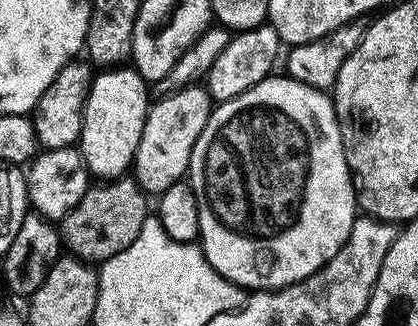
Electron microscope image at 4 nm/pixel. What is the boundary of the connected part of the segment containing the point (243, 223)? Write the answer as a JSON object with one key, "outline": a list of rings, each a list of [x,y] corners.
{"outline":[[[278,76],[265,77],[263,81],[256,83],[256,87],[244,91],[236,99],[228,99],[215,104],[204,131],[200,131],[200,139],[196,139],[196,143],[192,147],[192,159],[190,160],[188,180],[198,204],[198,222],[200,223],[198,241],[202,246],[202,253],[220,276],[247,291],[283,289],[289,285],[300,283],[311,277],[313,273],[321,271],[332,259],[332,255],[336,255],[336,251],[340,251],[340,247],[344,247],[356,216],[354,179],[350,175],[350,168],[344,155],[342,132],[338,126],[338,116],[334,110],[331,94],[306,86],[292,76]]]}

